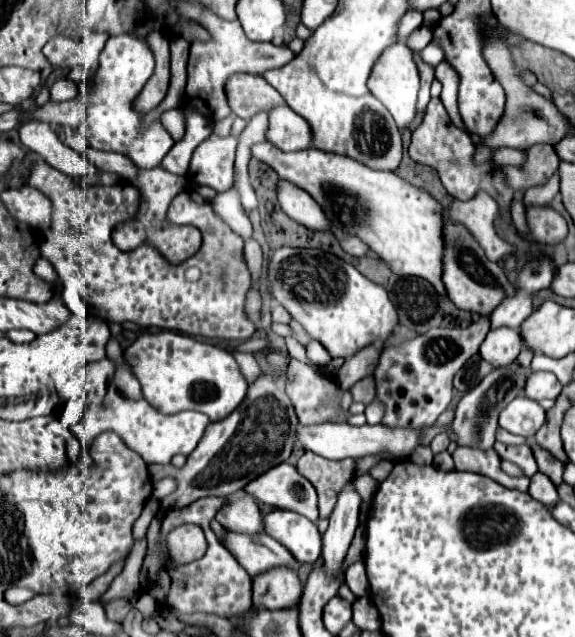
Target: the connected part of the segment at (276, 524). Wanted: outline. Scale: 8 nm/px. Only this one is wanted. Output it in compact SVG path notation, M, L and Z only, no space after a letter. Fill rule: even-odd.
M276 509L266 515L268 535L280 541L300 563L316 563L322 553L322 535L318 527L292 511Z

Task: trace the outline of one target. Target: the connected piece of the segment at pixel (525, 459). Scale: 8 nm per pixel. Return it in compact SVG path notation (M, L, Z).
M494 443L496 453L500 453L502 459L508 459L512 463L516 463L526 477L532 477L532 473L538 471L532 449L528 445L504 445L504 443Z

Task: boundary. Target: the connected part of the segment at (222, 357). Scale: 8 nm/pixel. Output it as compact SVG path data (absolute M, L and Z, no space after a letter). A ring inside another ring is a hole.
M144 333L124 351L124 357L142 385L144 399L164 415L192 409L206 413L210 421L220 421L232 413L246 395L248 383L232 353L184 333Z

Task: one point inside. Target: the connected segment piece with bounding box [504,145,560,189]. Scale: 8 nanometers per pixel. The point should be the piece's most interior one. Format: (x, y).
(542, 161)

